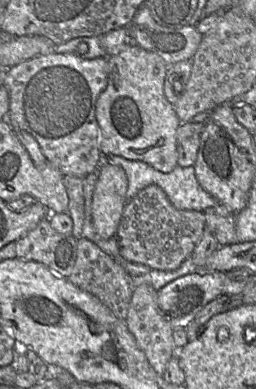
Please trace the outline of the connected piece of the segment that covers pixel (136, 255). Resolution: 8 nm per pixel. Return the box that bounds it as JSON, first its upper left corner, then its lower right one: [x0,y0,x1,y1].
[115,185,205,271]

